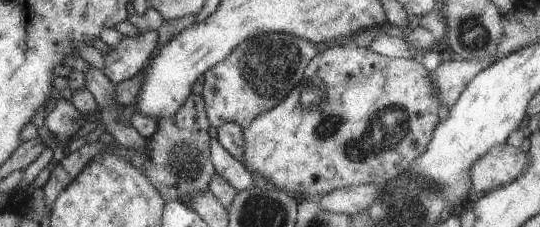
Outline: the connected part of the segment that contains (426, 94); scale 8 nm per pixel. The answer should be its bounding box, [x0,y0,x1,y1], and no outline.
[242,45,438,200]

